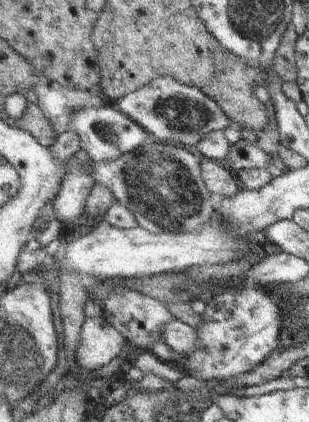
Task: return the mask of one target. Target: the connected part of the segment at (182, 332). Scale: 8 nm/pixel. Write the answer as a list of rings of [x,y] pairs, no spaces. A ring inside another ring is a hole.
[[[172,318],[162,330],[162,341],[174,352],[189,356],[196,348],[199,349],[199,332],[182,320]]]

